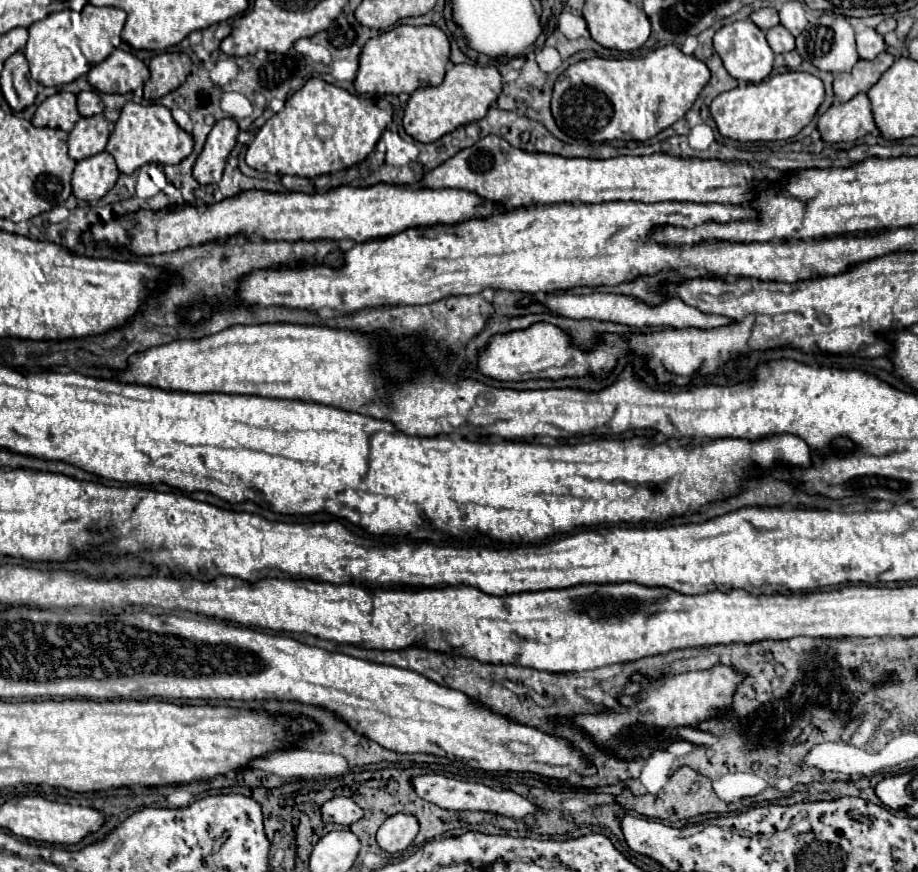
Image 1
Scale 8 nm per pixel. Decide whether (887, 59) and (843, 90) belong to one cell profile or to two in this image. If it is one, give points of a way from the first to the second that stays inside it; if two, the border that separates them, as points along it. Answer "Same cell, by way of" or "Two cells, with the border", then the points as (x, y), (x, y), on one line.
Same cell, by way of (865, 79)

